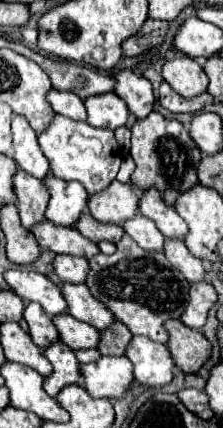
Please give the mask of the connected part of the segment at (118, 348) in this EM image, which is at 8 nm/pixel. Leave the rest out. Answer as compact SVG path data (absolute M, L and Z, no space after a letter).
M110 325L108 329L104 329L100 333L100 345L98 345L98 351L106 357L118 357L118 355L124 355L126 351L126 345L130 343L132 339L132 333L126 329L126 325Z

